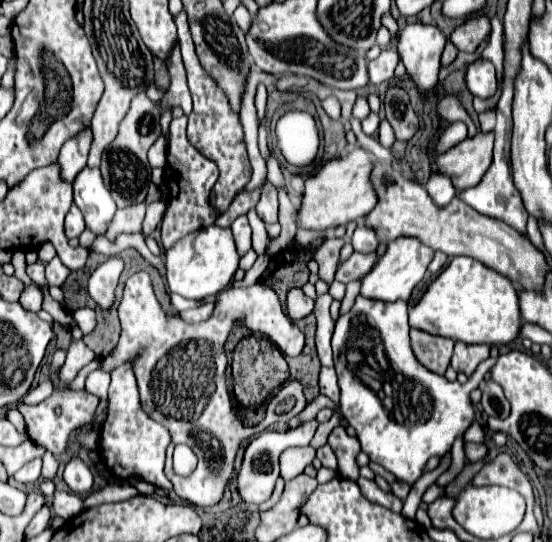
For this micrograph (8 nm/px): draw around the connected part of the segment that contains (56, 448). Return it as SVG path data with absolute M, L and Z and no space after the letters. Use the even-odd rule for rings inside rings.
M58 372L50 374L50 382L54 386L54 392L50 398L42 400L40 404L28 406L28 404L20 404L18 410L24 416L26 422L26 432L30 436L30 440L42 444L46 450L50 450L56 456L62 456L70 444L70 438L74 432L78 432L80 428L90 426L92 418L94 418L94 410L98 404L98 398L86 390L72 390L68 382L62 382L58 378ZM60 408L60 412L58 412Z

